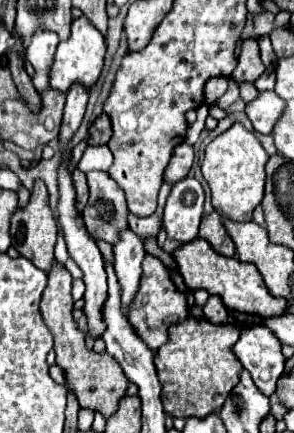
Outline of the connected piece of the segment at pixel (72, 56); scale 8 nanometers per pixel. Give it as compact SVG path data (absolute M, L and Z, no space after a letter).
M80 16L72 22L72 34L66 42L58 44L54 64L50 68L50 86L62 92L68 92L68 88L74 82L84 84L88 90L96 84L102 66L104 66L104 54L106 54L106 42L104 36L92 26L92 22L86 16Z

